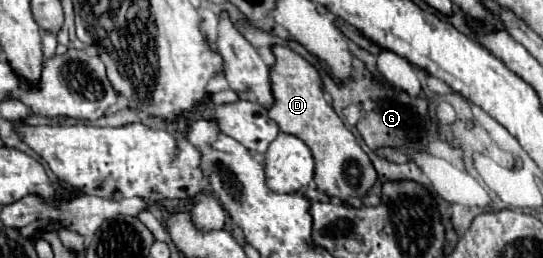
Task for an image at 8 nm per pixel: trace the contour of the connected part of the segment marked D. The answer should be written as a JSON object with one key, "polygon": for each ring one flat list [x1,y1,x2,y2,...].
{"polygon":[[275,46,273,54,277,58,275,66,271,68,275,104,269,110,269,118,277,122,281,132,293,134,309,146,315,158,317,190,321,190,329,198,339,198,345,204,349,198,365,198,377,180,377,170,373,168,363,148,357,144,353,132,345,128,343,120,325,100,323,84,317,70,289,48]]}

